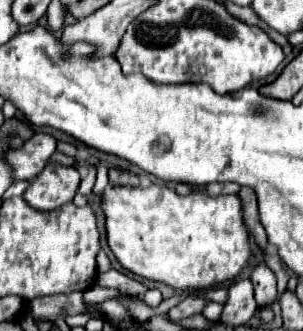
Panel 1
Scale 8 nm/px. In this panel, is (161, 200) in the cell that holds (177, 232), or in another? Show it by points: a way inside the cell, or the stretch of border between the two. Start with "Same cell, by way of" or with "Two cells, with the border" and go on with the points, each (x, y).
Same cell, by way of (160, 221)

